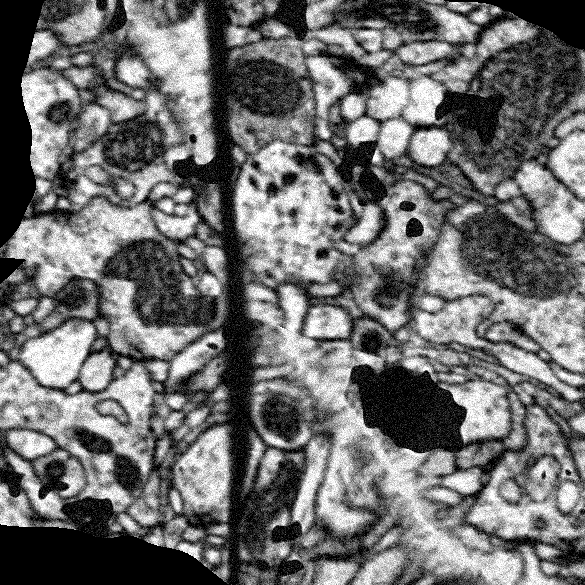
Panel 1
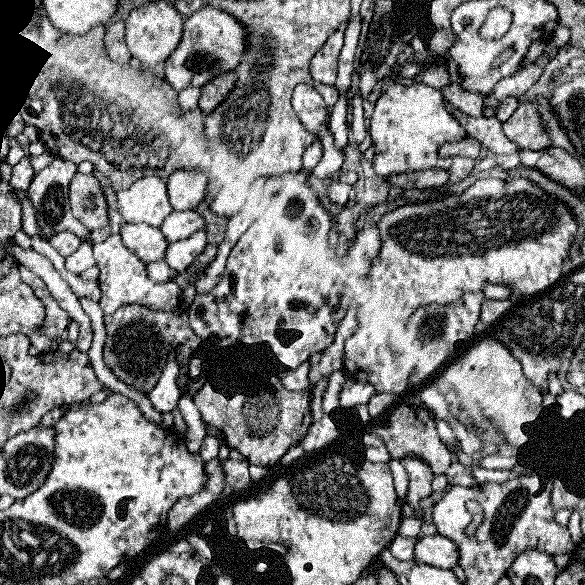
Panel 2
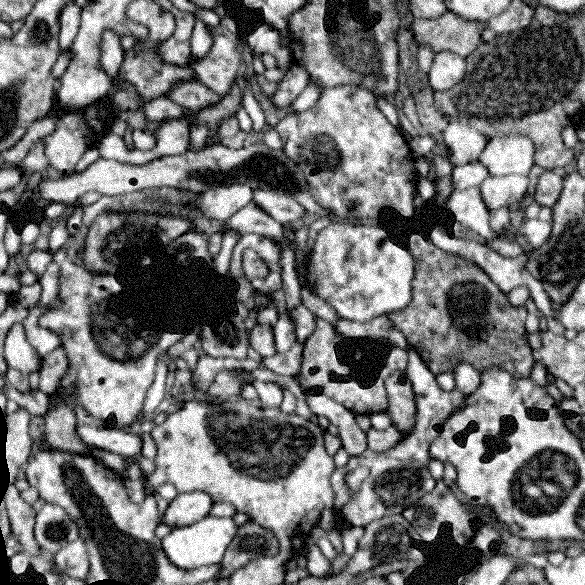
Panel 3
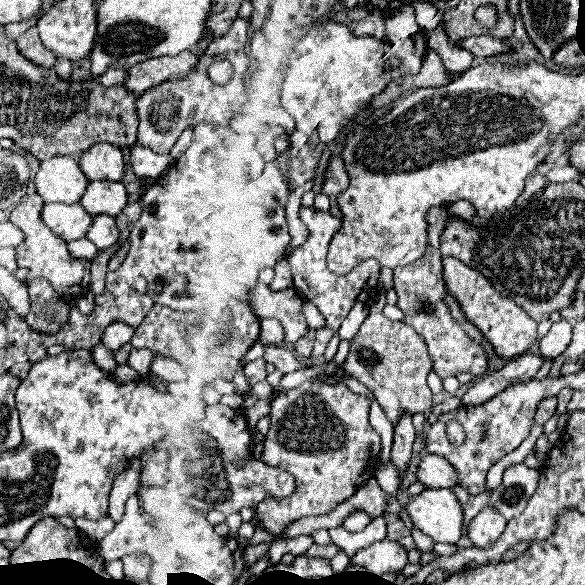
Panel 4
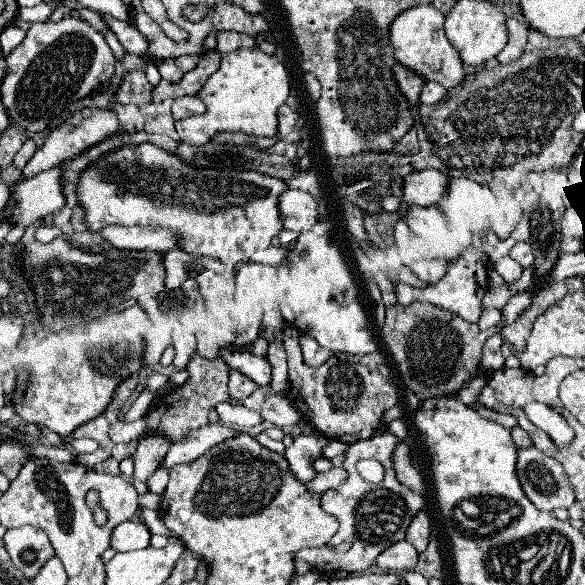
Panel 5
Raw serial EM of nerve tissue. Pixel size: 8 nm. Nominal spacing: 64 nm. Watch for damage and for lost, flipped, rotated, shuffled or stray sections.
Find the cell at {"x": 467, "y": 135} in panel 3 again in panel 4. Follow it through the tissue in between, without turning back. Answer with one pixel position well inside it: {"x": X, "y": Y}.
{"x": 103, "y": 161}

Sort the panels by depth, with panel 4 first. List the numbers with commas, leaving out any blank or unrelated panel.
4, 2, 5, 1, 3

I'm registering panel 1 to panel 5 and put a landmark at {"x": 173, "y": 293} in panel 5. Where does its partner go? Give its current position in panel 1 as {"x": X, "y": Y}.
{"x": 277, "y": 419}

